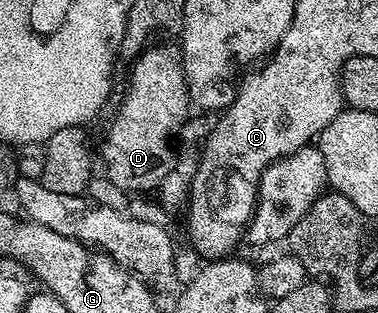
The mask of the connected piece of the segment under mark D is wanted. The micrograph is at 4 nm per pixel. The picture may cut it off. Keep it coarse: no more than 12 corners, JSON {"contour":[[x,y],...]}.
{"contour":[[170,46],[133,61],[106,132],[106,176],[153,193],[191,111]]}

